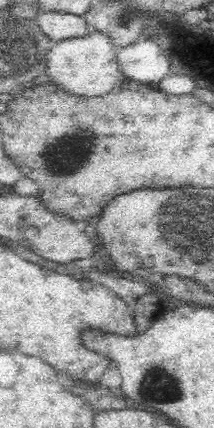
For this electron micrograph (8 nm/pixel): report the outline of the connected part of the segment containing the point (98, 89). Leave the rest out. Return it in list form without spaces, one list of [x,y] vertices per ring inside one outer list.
[[[94,32],[84,37],[64,39],[55,43],[46,57],[46,75],[57,87],[81,97],[97,97],[109,93],[121,79],[113,44],[105,33]]]

